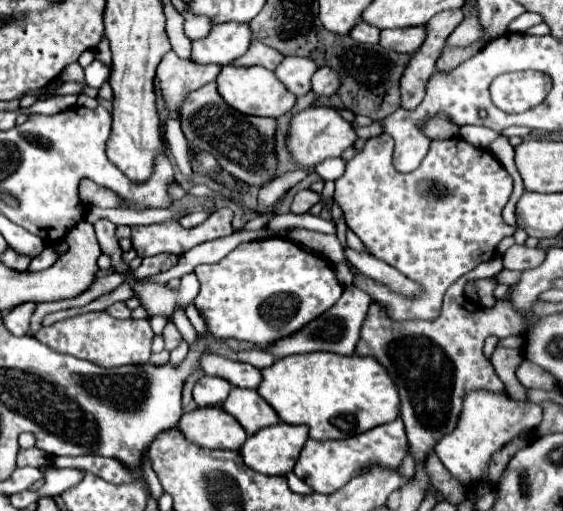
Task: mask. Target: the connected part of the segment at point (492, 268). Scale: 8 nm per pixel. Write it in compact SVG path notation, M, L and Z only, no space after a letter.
M494 255L494 259L490 259L490 263L480 263L474 273L478 273L478 279L484 279L484 277L498 275L502 269L504 269L502 257L500 255Z

